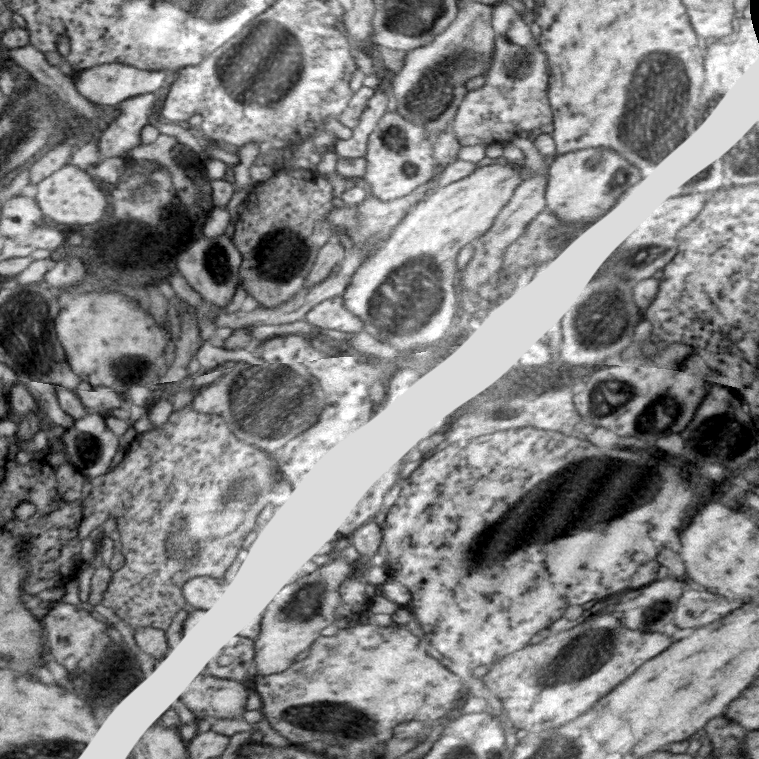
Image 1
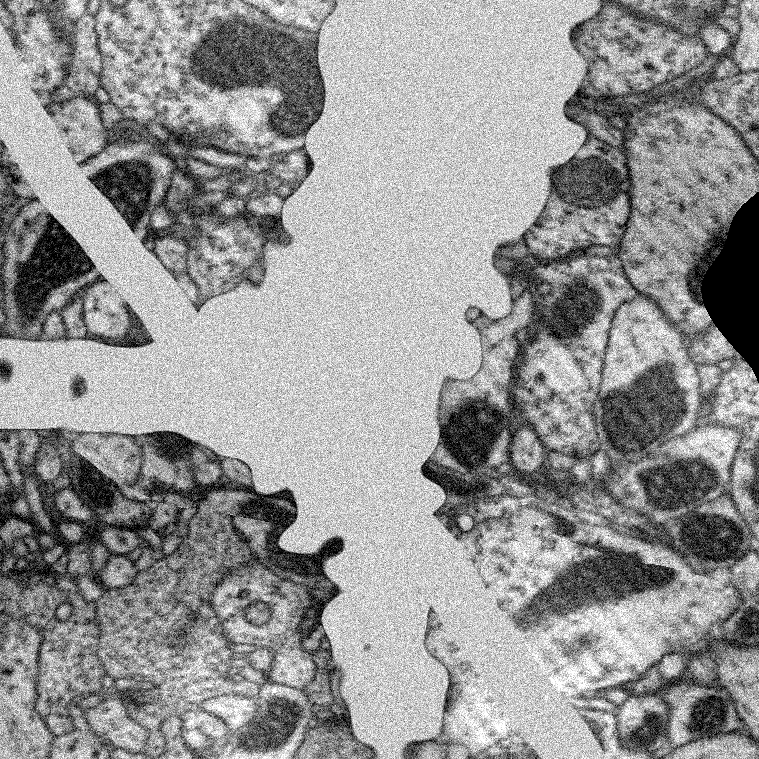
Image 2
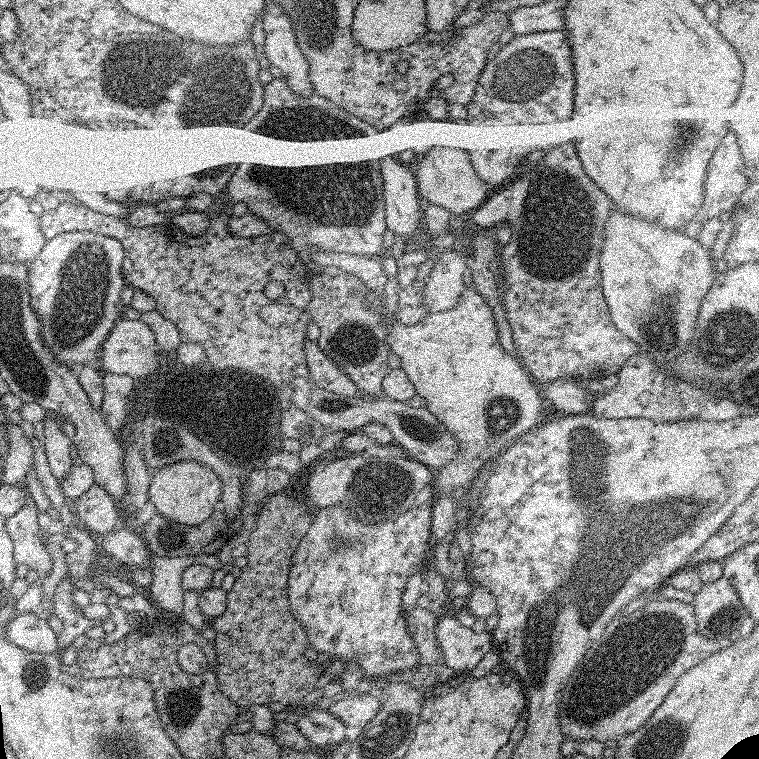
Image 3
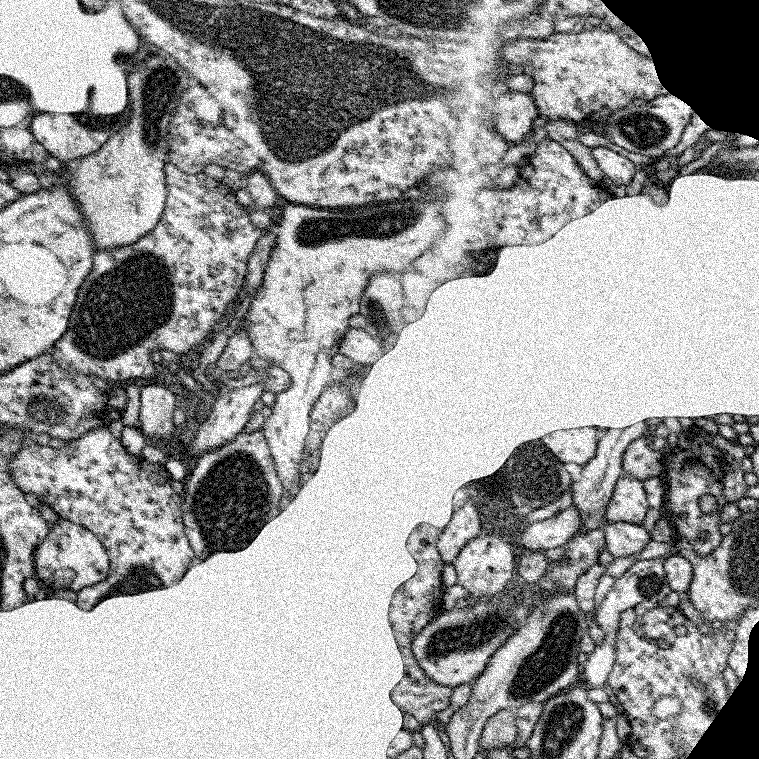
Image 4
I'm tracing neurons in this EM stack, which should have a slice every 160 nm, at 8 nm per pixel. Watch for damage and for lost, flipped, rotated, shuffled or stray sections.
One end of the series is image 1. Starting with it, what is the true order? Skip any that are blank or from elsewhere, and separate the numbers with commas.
1, 2, 3, 4

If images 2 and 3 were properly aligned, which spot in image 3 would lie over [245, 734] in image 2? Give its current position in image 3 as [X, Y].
[372, 730]

